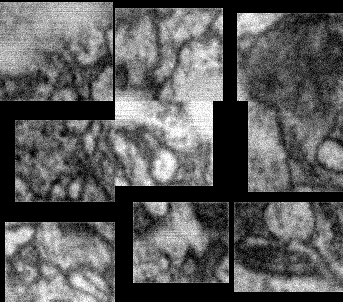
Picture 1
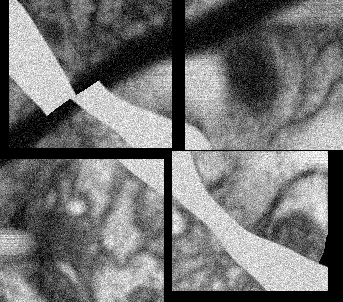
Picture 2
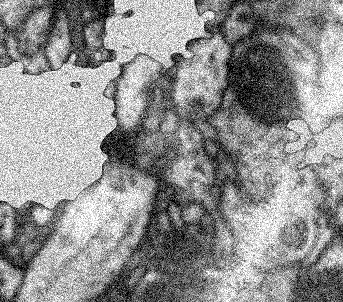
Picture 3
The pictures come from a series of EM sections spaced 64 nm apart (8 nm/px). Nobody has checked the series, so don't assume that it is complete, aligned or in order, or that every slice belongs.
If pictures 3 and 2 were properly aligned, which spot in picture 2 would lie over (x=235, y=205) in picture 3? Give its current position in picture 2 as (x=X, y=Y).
(x=121, y=220)

